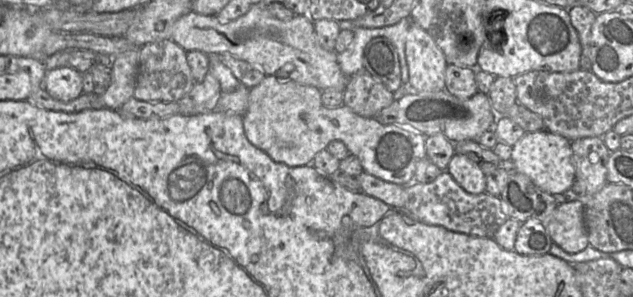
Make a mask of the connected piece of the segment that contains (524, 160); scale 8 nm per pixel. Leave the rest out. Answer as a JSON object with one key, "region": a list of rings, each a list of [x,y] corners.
{"region":[[[546,129],[526,132],[512,146],[511,162],[536,186],[553,195],[571,189],[576,178],[576,170],[572,161],[571,141]]]}

